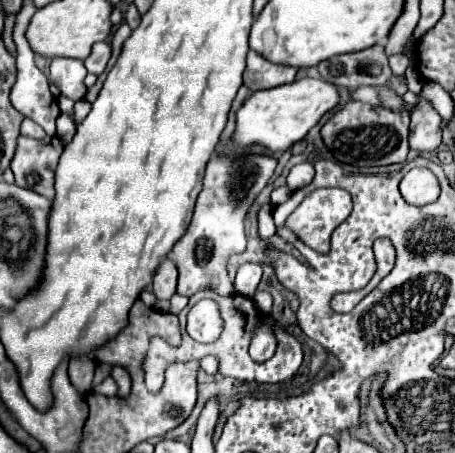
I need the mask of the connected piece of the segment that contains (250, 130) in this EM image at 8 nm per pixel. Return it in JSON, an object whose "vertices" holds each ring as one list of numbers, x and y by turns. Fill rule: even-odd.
{"vertices":[[302,78,292,84,282,84,278,88,254,92,242,108,236,112,236,132,234,132,234,152,244,150,250,144,268,146,272,152,284,152,294,142,302,140,318,120,334,110,340,102,340,92,334,84,316,78]]}

